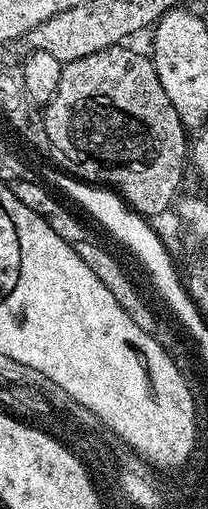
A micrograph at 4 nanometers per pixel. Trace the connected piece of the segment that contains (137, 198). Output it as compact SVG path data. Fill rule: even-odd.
M121 43L111 46L102 51L95 51L92 55L85 55L82 59L74 59L73 62L66 62L60 70L58 79L58 91L43 106L42 118L45 123L46 135L48 136L48 149L56 156L56 161L60 164L61 170L67 171L71 176L89 183L95 183L100 187L107 187L115 191L126 202L133 213L139 213L145 219L153 219L159 213L164 213L168 208L173 208L178 194L181 192L180 184L184 181L184 165L190 161L190 137L184 128L182 119L178 111L174 111L174 103L166 96L166 91L162 83L158 80L158 71L154 67L151 56L135 53L132 49L127 49L128 45Z

